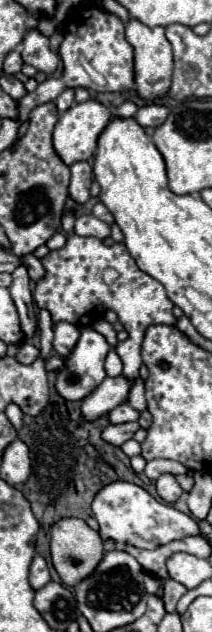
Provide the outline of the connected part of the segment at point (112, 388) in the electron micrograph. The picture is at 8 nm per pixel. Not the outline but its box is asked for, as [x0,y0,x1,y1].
[82,375,130,419]

